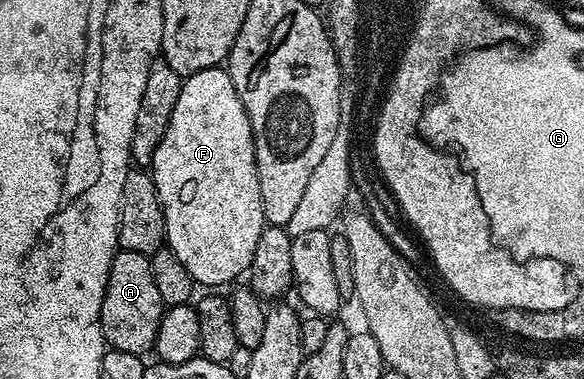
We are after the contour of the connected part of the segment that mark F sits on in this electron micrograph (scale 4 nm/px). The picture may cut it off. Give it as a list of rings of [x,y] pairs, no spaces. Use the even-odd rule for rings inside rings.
[[[222,66],[204,68],[195,74],[185,75],[180,88],[180,100],[172,108],[172,120],[154,153],[152,173],[158,199],[164,212],[166,246],[188,268],[191,278],[199,287],[218,288],[250,269],[250,261],[256,252],[256,240],[260,240],[266,226],[266,217],[260,204],[260,180],[256,172],[254,133],[240,96],[236,96],[236,84],[232,84],[229,69]]]

